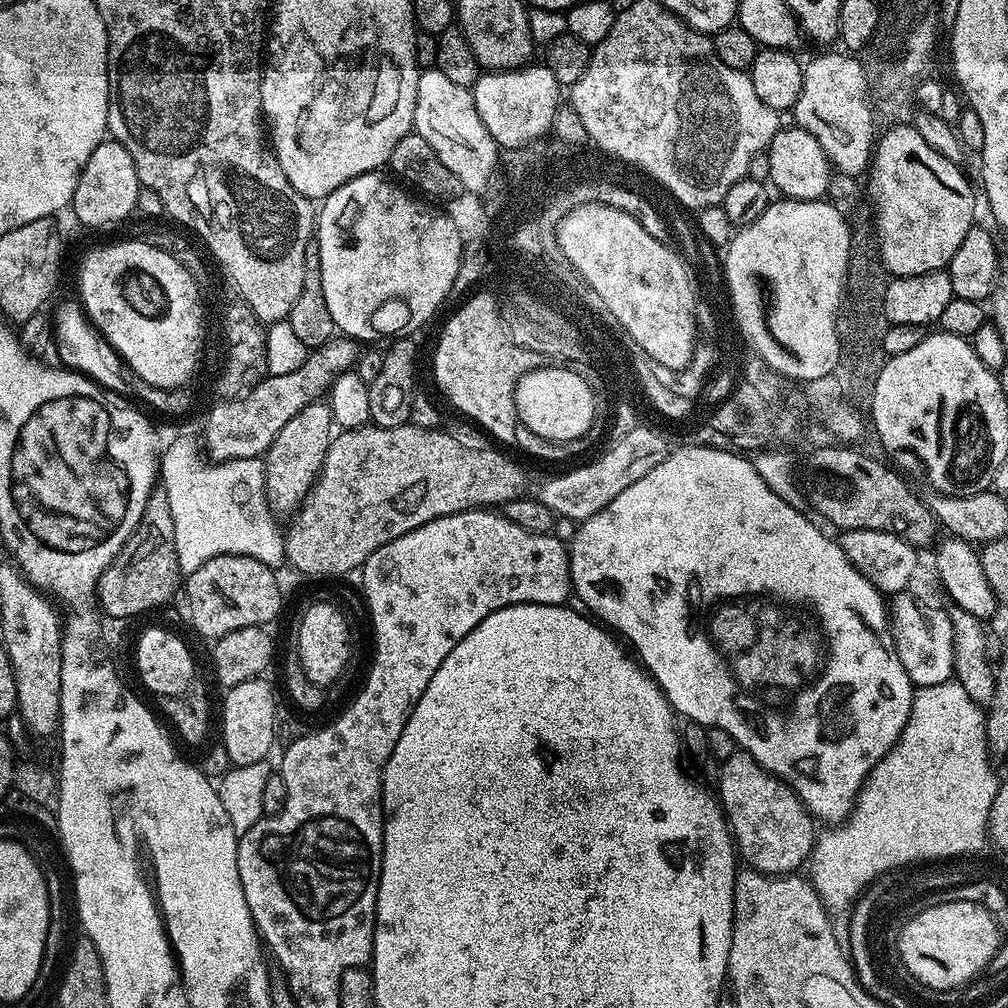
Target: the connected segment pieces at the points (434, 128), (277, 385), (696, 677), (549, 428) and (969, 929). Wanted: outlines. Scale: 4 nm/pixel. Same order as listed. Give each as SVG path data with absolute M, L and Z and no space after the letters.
M436 67L421 71L418 78L414 132L430 144L431 149L458 178L465 191L479 194L483 192L492 161L498 156L498 145L490 130L482 126L482 118L478 118L471 91L450 82L450 78L446 78L446 74L439 72Z
M337 334L320 348L311 349L305 355L302 366L289 372L280 371L276 376L265 376L262 382L258 382L256 389L241 400L216 402L204 424L202 444L207 455L213 461L255 460L263 457L274 438L278 438L278 430L282 430L282 426L286 426L294 414L317 403L343 372L355 369L361 351L361 345L352 337Z
M689 447L669 451L667 458L654 466L650 474L638 478L634 486L626 486L598 514L579 521L580 529L573 534L568 548L575 599L580 599L601 625L636 647L639 663L662 689L673 712L683 719L685 716L696 724L704 724L705 729L726 730L767 772L785 780L817 821L841 821L851 812L873 766L898 742L912 709L914 685L892 641L885 597L850 563L833 537L831 540L814 521L804 517L803 511L788 505L770 490L751 459L743 460L743 455L723 452L720 448Z
M551 366L535 368L522 374L520 380L517 381L513 398L519 423L546 439L570 440L576 436L576 432L583 432L587 436L588 420L594 419L592 396L588 396L588 388L578 386L582 383L579 371L568 366L558 367L562 368L551 368Z
M942 902L942 906L930 906L930 910L922 910L922 914L907 922L898 934L902 962L918 983L938 991L960 990L975 981L1000 948L1000 925L981 904L974 902Z

